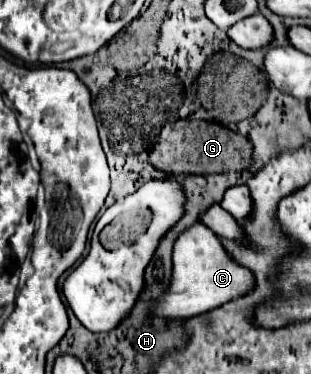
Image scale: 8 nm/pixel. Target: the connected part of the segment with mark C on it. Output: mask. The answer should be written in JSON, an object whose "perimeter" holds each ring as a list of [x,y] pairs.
{"perimeter":[[[196,223],[184,231],[174,245],[174,271],[172,283],[164,297],[158,301],[158,311],[168,317],[196,317],[236,301],[256,287],[254,273],[240,265],[222,245],[220,237],[212,233],[204,223]]]}

